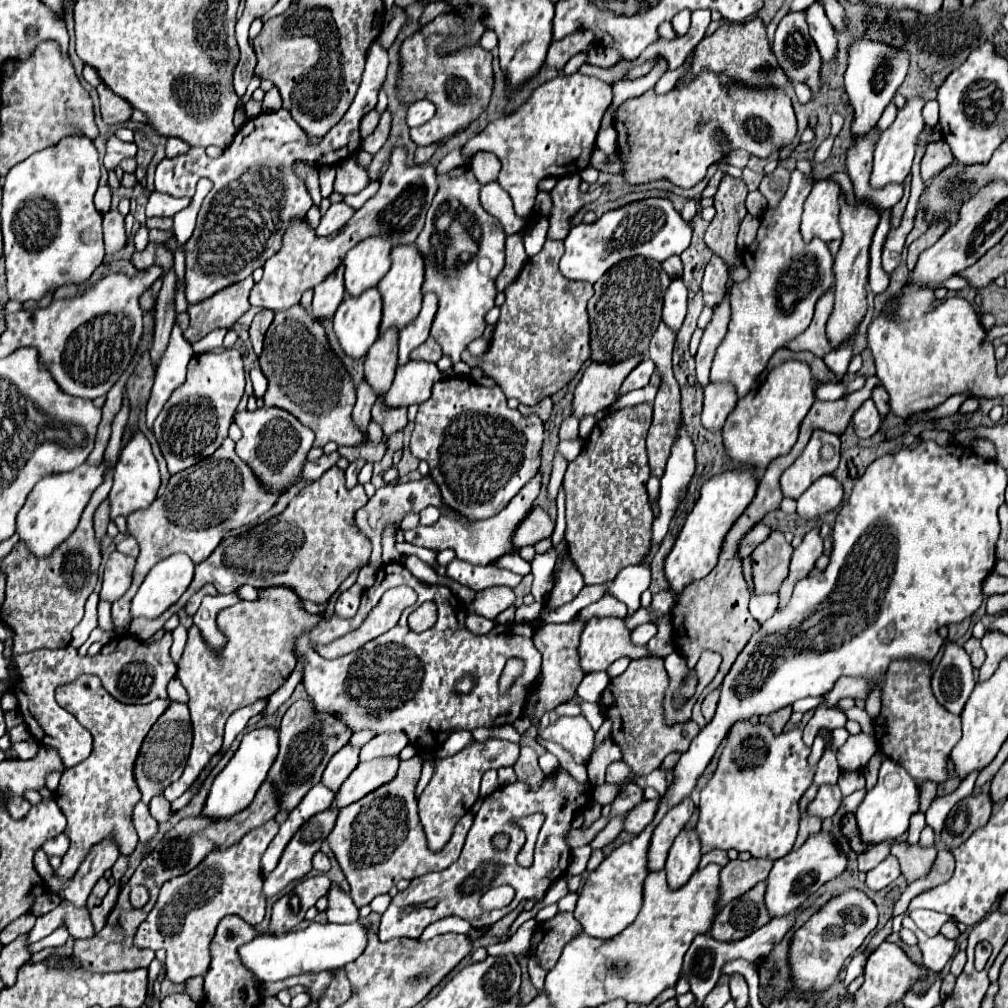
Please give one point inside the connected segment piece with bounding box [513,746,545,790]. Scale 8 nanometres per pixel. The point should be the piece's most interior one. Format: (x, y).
(527, 770)

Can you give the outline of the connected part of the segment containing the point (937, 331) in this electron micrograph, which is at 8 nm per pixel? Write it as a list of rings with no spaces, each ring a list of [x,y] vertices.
[[[901,290],[899,294],[899,312],[895,318],[879,314],[867,332],[869,348],[875,358],[877,378],[889,392],[889,412],[907,418],[915,412],[931,410],[945,402],[953,394],[969,392],[973,398],[993,398],[997,394],[997,360],[993,354],[993,346],[985,342],[985,328],[977,318],[975,308],[965,298],[947,298],[937,300],[933,290]]]

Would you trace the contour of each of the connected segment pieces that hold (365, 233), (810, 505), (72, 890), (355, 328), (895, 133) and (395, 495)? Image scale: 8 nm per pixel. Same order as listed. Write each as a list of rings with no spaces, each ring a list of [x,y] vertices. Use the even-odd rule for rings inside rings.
[[[395,146],[391,154],[391,164],[387,172],[381,176],[381,188],[379,192],[365,202],[363,208],[359,208],[353,218],[337,230],[333,236],[317,236],[315,228],[309,226],[307,216],[303,218],[291,218],[287,224],[287,230],[283,234],[283,246],[281,250],[265,262],[265,274],[261,282],[257,282],[251,290],[249,302],[259,308],[271,308],[271,310],[289,310],[291,306],[299,304],[305,290],[315,288],[321,284],[337,266],[343,264],[345,254],[361,240],[369,236],[383,236],[393,242],[393,246],[401,244],[415,244],[419,232],[425,224],[427,208],[431,206],[431,200],[437,192],[437,180],[435,180],[435,168],[413,168],[407,164],[407,148]]]
[[[827,474],[815,480],[797,498],[797,514],[803,520],[815,520],[835,510],[841,502],[843,502],[843,484],[833,474]]]
[[[107,836],[101,842],[97,842],[89,854],[85,856],[83,864],[79,866],[73,884],[63,892],[63,898],[69,900],[75,908],[83,908],[87,904],[89,892],[95,886],[95,882],[103,876],[105,870],[109,870],[115,860],[119,858],[119,848],[115,838]]]
[[[377,288],[365,290],[359,298],[345,298],[333,316],[333,332],[341,348],[353,360],[367,354],[379,336],[381,298]]]
[[[913,98],[907,100],[905,108],[899,110],[895,122],[881,132],[879,142],[875,146],[875,160],[873,160],[873,172],[871,172],[871,188],[883,188],[887,184],[901,184],[909,172],[911,172],[911,164],[913,164],[913,156],[915,156],[915,142],[923,130],[923,116],[921,116],[921,108],[923,108],[923,100],[921,98]]]
[[[429,474],[423,476],[423,478],[419,478],[419,480],[405,482],[405,484],[385,484],[385,486],[381,486],[381,488],[375,492],[375,496],[369,498],[369,502],[367,502],[361,510],[355,512],[355,524],[357,524],[357,528],[359,528],[369,540],[373,540],[373,566],[375,566],[375,568],[379,568],[379,566],[383,564],[383,558],[381,558],[381,552],[383,552],[383,548],[381,548],[381,538],[383,538],[383,532],[385,532],[387,524],[395,524],[395,528],[399,530],[399,522],[401,522],[409,512],[421,512],[421,510],[427,508],[429,504],[437,506],[437,508],[441,510],[441,514],[445,514],[445,516],[449,516],[449,518],[453,518],[453,520],[459,520],[459,522],[463,522],[463,524],[473,524],[471,518],[459,514],[457,510],[449,508],[449,506],[441,500],[441,490],[439,490],[439,486],[435,484],[435,480],[433,480]]]

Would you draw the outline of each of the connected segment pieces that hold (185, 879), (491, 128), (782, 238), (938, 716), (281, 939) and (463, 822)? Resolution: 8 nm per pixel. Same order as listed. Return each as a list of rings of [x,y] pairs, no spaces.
[[[269,820],[267,826],[259,826],[257,830],[251,830],[249,834],[245,834],[245,838],[241,838],[241,842],[237,842],[237,846],[231,846],[229,850],[213,852],[209,858],[205,858],[191,872],[187,872],[183,876],[177,876],[177,878],[163,884],[163,888],[159,892],[159,900],[153,906],[153,910],[149,912],[149,916],[137,928],[133,944],[137,948],[151,948],[151,950],[163,948],[167,952],[167,978],[173,984],[185,982],[191,976],[199,976],[199,974],[207,972],[209,962],[211,962],[209,942],[211,942],[211,938],[215,934],[215,928],[217,928],[217,924],[219,924],[219,920],[223,916],[239,914],[239,916],[245,916],[245,920],[249,924],[253,924],[253,926],[257,926],[263,920],[263,916],[265,916],[265,898],[261,896],[263,874],[261,874],[259,858],[265,852],[265,848],[269,846],[269,842],[275,838],[277,830],[279,830],[279,826],[275,824],[275,820]]]
[[[559,74],[541,84],[517,112],[491,122],[483,132],[473,136],[463,148],[463,156],[473,150],[493,152],[503,168],[499,172],[501,188],[509,192],[519,218],[533,214],[537,182],[545,176],[565,176],[581,172],[591,158],[601,118],[611,102],[611,86],[595,76]]]
[[[793,170],[783,200],[777,208],[767,208],[761,214],[757,238],[743,252],[743,262],[751,274],[731,288],[729,332],[711,366],[711,382],[733,384],[739,398],[745,398],[751,390],[773,352],[783,348],[811,324],[817,298],[833,286],[833,256],[827,244],[819,238],[805,244],[799,234],[803,202],[811,186],[813,178],[805,180],[799,170]]]
[[[901,660],[889,666],[883,686],[883,708],[879,718],[875,718],[875,736],[877,720],[883,728],[883,750],[891,760],[901,764],[917,782],[945,782],[945,762],[961,738],[961,718],[937,702],[931,688],[929,664]]]
[[[311,922],[301,932],[289,932],[283,936],[271,936],[271,934],[257,936],[249,944],[243,944],[239,948],[239,954],[245,966],[253,968],[253,974],[257,974],[261,982],[277,982],[297,974],[311,974],[311,972],[341,968],[353,958],[357,958],[361,950],[365,948],[365,944],[367,944],[367,934],[361,922],[353,922],[353,924]]]
[[[413,756],[411,760],[403,760],[391,782],[369,792],[359,802],[341,808],[335,826],[327,836],[327,842],[351,886],[351,898],[357,908],[369,904],[379,894],[387,894],[401,878],[413,880],[417,876],[449,868],[461,854],[473,814],[465,814],[459,820],[453,832],[453,842],[449,842],[439,854],[429,852],[417,814],[415,788],[419,778],[421,758]]]

